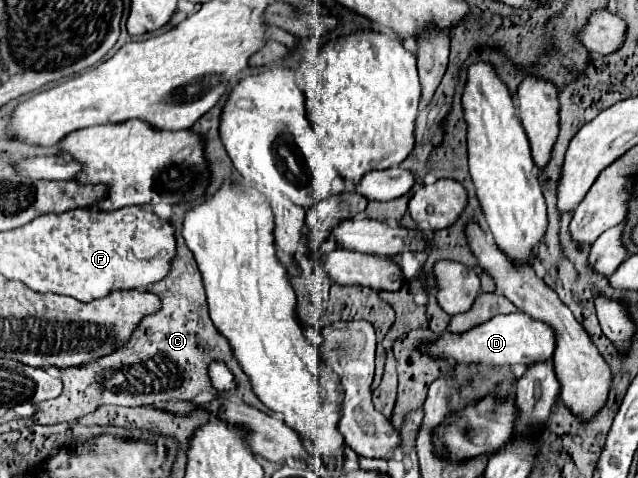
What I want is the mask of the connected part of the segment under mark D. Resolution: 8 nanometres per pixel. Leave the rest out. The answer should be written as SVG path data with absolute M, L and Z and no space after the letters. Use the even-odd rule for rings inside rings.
M526 313L496 315L486 323L480 323L464 333L444 331L434 341L418 345L420 353L426 353L430 359L454 359L460 365L484 365L484 367L502 367L502 365L530 365L536 361L546 361L552 357L556 347L554 331L542 323L534 321Z

